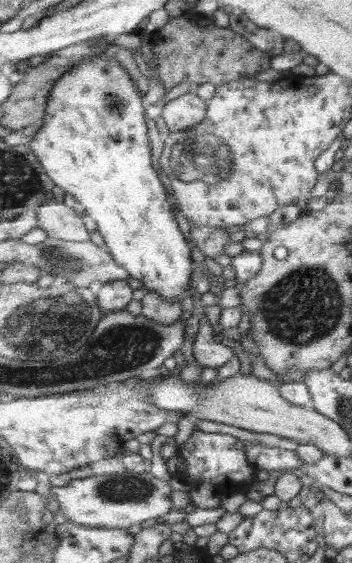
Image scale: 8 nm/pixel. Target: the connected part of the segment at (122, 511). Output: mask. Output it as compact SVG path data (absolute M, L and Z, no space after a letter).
M126 471L73 479L65 486L53 486L51 492L53 508L60 509L66 520L80 523L81 526L126 529L175 510L171 502L171 492L175 488L149 472L134 474Z

